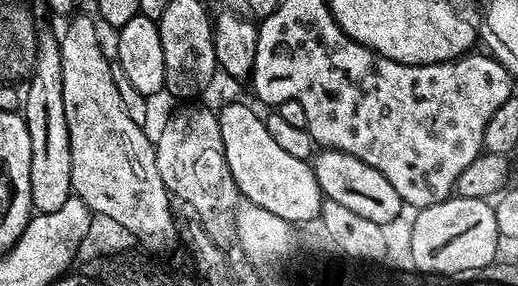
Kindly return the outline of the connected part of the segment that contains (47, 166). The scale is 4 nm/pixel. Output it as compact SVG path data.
M43 24L36 25L36 62L30 75L21 114L30 134L30 200L36 213L53 213L72 197L72 150L62 93L61 52L58 33Z

